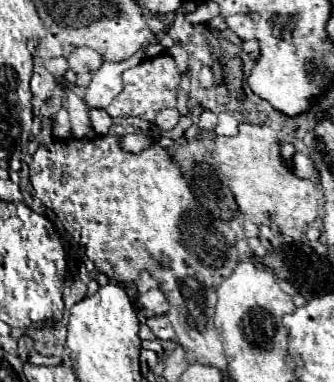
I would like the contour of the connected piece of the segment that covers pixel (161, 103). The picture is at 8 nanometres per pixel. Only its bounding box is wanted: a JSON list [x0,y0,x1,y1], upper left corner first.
[105,53,181,121]

